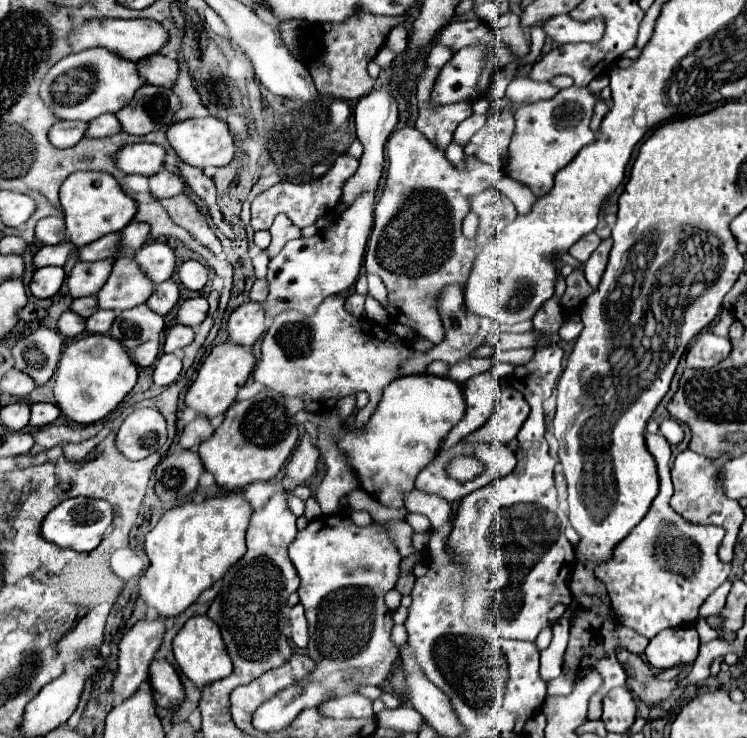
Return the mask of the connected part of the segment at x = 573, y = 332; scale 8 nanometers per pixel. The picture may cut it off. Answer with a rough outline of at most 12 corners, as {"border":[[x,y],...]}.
{"border":[[567,320],[559,328],[559,340],[571,342],[581,330],[582,322]]}

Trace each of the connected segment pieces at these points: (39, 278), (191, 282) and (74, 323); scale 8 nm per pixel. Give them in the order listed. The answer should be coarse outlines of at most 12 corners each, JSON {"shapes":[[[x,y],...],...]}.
{"shapes":[[[63,268],[35,270],[29,288],[35,298],[51,298],[65,282]],[[197,260],[179,268],[179,280],[189,290],[207,284],[209,268]],[[67,310],[57,326],[63,336],[75,338],[85,330],[85,318]]]}

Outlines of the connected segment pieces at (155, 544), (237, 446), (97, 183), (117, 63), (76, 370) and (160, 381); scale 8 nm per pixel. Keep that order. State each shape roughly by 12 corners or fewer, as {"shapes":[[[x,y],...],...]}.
{"shapes":[[[243,492],[169,508],[141,598],[189,608],[245,554]],[[303,400],[235,402],[199,446],[227,490],[273,478],[297,444]],[[73,172],[59,190],[77,248],[123,230],[137,204],[107,172]],[[105,48],[59,60],[39,94],[57,118],[119,112],[147,82]],[[119,340],[69,344],[55,400],[77,424],[103,420],[133,390]],[[161,354],[153,382],[173,384],[181,374],[181,360],[175,354]]]}

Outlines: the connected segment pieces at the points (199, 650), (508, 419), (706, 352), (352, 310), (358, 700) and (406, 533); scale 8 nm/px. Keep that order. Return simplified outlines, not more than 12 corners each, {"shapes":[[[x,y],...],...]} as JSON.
{"shapes":[[[193,616],[173,638],[183,674],[199,688],[233,670],[219,626]],[[505,388],[493,416],[467,442],[509,444],[529,416],[529,404]],[[707,330],[693,338],[685,362],[713,368],[731,342]],[[351,294],[345,308],[355,318],[365,316],[365,294]],[[361,694],[327,700],[317,710],[329,718],[369,718]],[[407,522],[385,524],[399,548],[399,554],[411,556],[413,528]]]}

